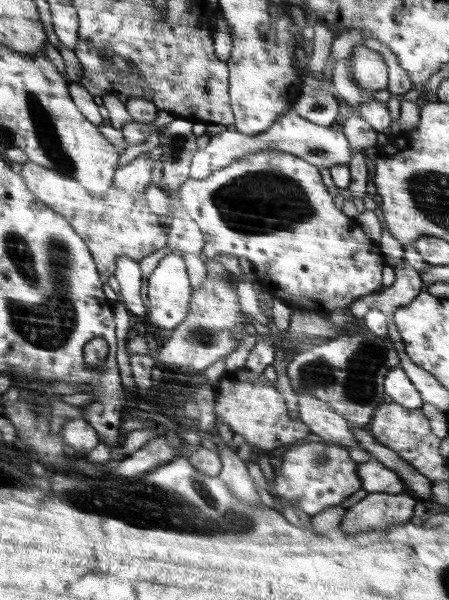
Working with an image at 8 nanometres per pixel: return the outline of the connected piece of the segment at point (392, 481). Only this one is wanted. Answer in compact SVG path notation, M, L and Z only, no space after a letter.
M378 460L358 463L358 478L361 478L362 488L369 493L400 494L407 490L400 476Z

